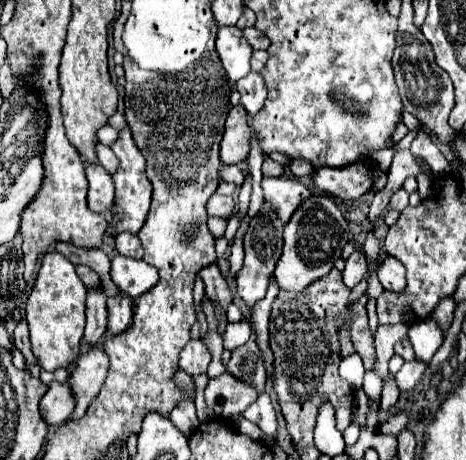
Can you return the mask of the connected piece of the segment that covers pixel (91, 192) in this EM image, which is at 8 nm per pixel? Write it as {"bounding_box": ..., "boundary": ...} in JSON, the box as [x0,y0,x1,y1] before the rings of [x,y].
{"bounding_box":[86,164,114,212],"boundary":[[[86,164],[88,178],[88,208],[92,212],[108,212],[114,200],[114,184],[102,164]]]}

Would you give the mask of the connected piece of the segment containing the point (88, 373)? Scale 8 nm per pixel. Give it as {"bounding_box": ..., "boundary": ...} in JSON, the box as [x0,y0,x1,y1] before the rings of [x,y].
{"bounding_box":[70,344,108,418],"boundary":[[[96,344],[88,348],[88,352],[80,354],[76,360],[76,366],[70,374],[70,392],[76,400],[76,408],[72,412],[72,418],[84,416],[88,404],[98,396],[100,386],[104,384],[108,370],[108,358],[102,352],[102,346]]]}

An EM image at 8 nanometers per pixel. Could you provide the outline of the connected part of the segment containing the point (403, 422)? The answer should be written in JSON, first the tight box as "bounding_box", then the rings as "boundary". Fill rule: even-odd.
{"bounding_box":[378,410,410,436],"boundary":[[[398,410],[398,412],[392,412],[392,414],[388,416],[388,420],[378,426],[378,432],[380,432],[380,434],[398,436],[402,430],[408,428],[408,422],[410,422],[408,414],[406,414],[404,410]]]}

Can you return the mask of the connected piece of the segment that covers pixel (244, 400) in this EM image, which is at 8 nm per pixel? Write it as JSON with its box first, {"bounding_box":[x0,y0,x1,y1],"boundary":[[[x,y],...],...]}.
{"bounding_box":[204,372,258,420],"boundary":[[[228,372],[210,378],[208,386],[204,388],[204,400],[208,408],[212,408],[214,414],[224,420],[228,420],[234,414],[242,414],[256,398],[258,392],[252,386],[236,380]]]}

